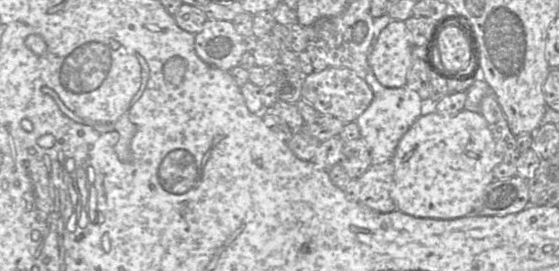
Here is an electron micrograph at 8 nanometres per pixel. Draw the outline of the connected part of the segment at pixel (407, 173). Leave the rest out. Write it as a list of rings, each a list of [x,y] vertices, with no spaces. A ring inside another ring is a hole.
[[[431,107],[400,139],[391,161],[396,210],[415,217],[458,219],[474,215],[486,189],[495,180],[496,146],[479,111],[463,109],[454,116],[443,116]]]

